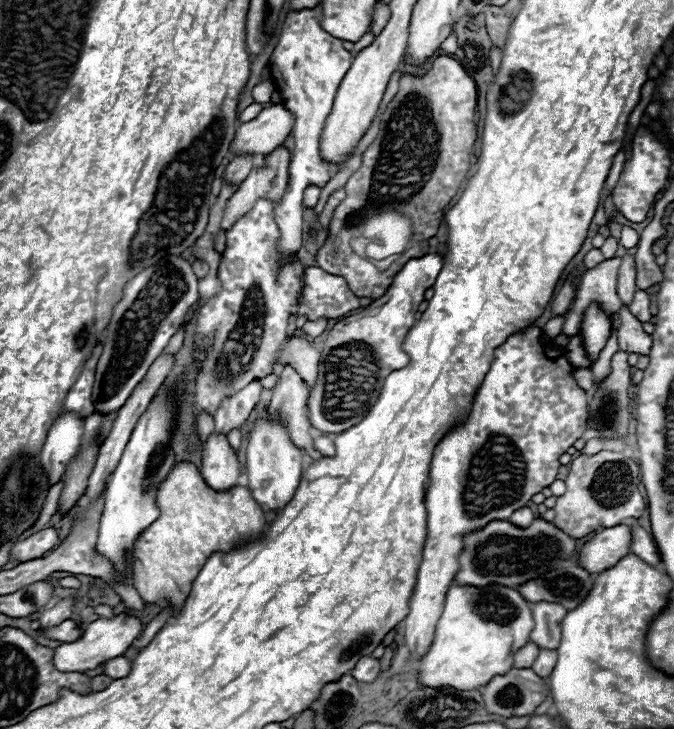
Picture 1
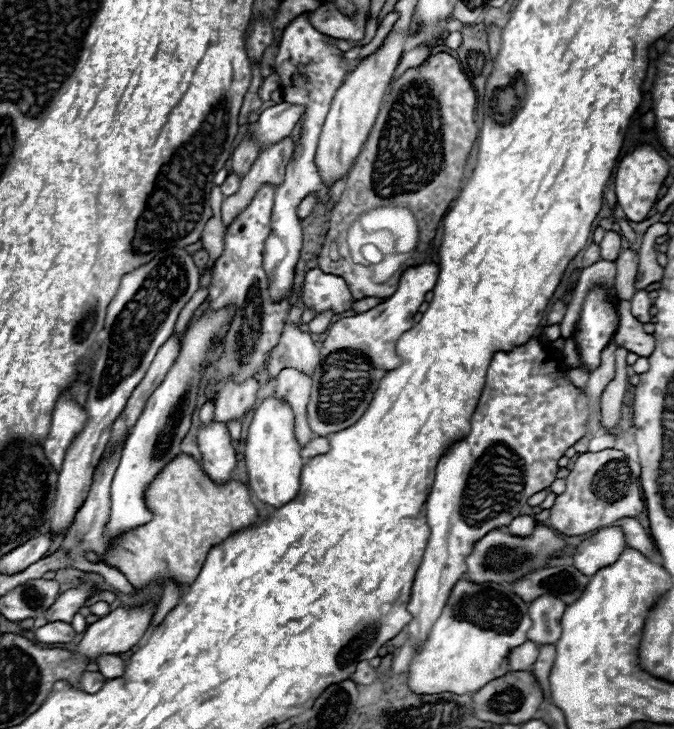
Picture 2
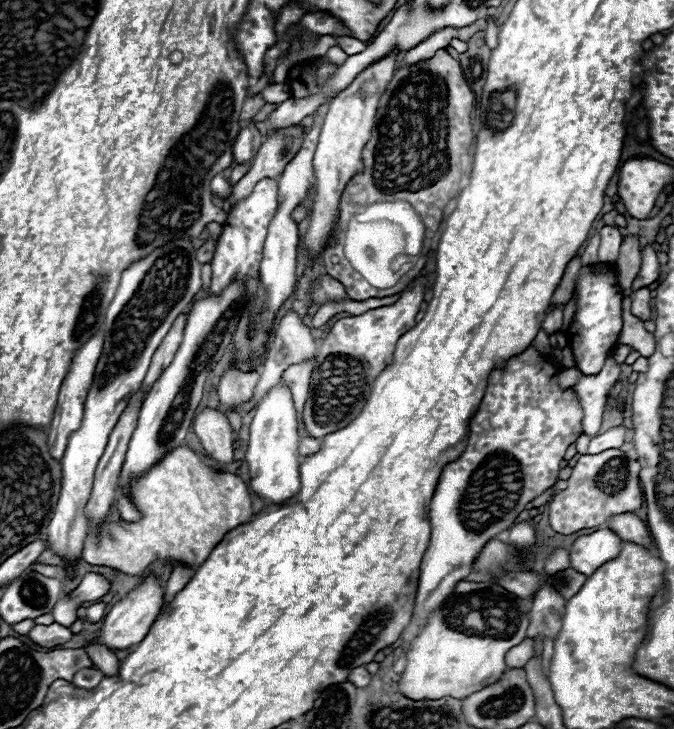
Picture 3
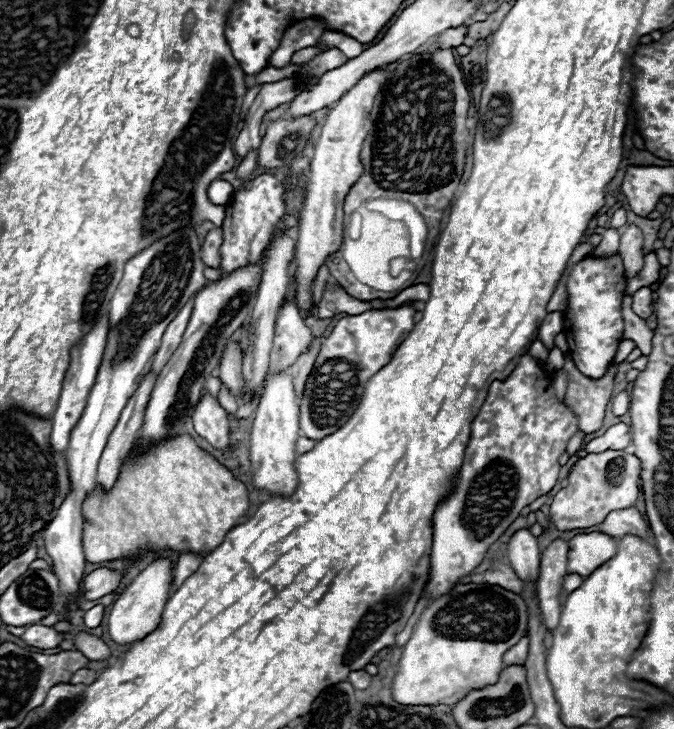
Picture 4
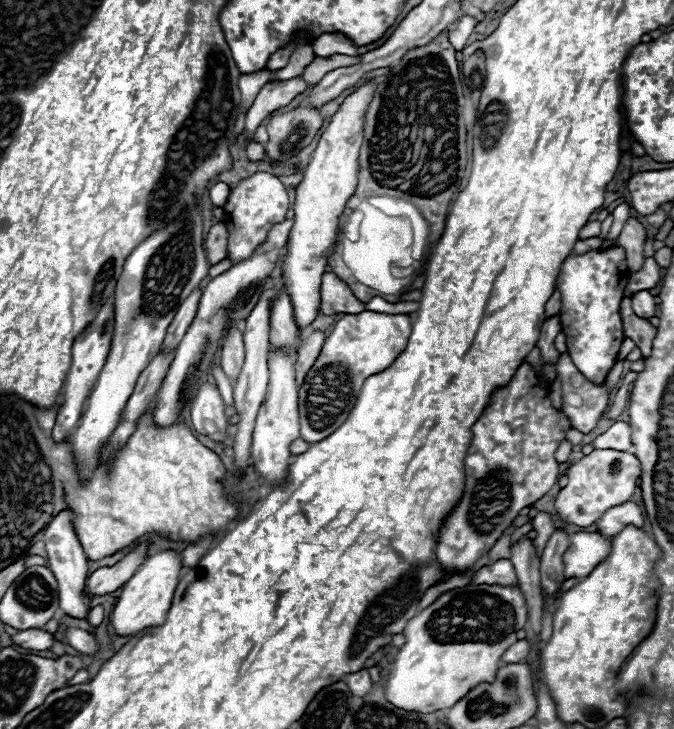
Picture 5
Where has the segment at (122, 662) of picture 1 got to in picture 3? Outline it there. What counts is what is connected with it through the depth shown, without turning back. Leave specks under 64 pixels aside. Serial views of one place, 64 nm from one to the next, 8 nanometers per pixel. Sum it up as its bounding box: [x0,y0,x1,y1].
[84,644,118,676]

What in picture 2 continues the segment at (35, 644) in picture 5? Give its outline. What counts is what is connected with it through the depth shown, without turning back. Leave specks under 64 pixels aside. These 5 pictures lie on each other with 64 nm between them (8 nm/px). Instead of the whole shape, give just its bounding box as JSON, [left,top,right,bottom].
[34,622,76,644]

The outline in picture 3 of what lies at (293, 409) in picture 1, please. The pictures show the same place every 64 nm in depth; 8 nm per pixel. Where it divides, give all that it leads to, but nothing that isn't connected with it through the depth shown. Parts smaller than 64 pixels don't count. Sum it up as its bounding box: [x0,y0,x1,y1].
[282,360,314,436]

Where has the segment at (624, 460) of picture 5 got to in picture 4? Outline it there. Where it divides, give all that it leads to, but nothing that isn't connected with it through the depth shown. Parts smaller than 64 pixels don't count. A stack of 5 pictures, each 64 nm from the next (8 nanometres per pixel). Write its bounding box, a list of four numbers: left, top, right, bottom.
[550,450,640,530]

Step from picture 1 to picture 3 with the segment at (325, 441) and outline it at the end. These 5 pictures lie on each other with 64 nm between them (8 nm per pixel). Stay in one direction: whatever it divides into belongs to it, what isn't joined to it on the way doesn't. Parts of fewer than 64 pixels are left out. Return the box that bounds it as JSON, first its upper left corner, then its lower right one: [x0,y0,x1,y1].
[298,436,320,456]

